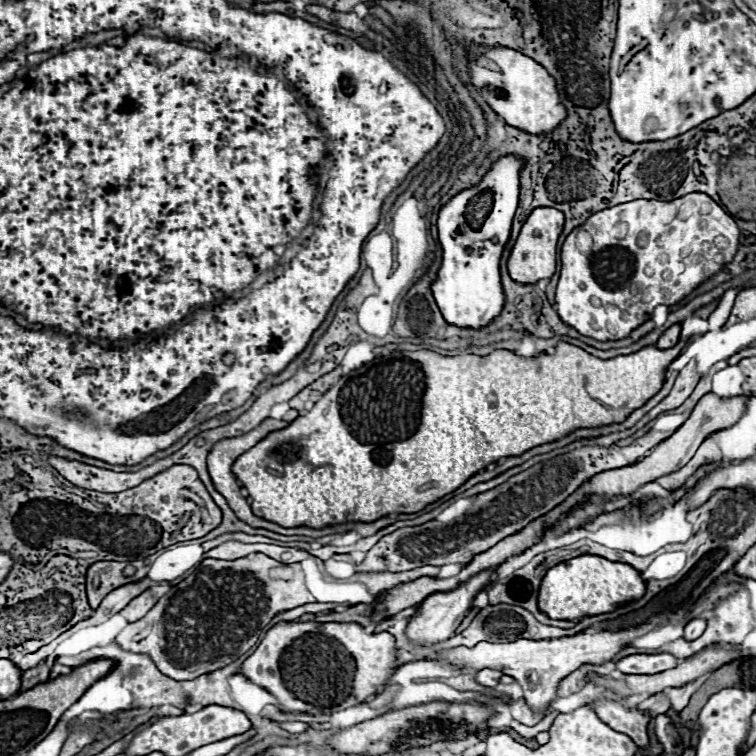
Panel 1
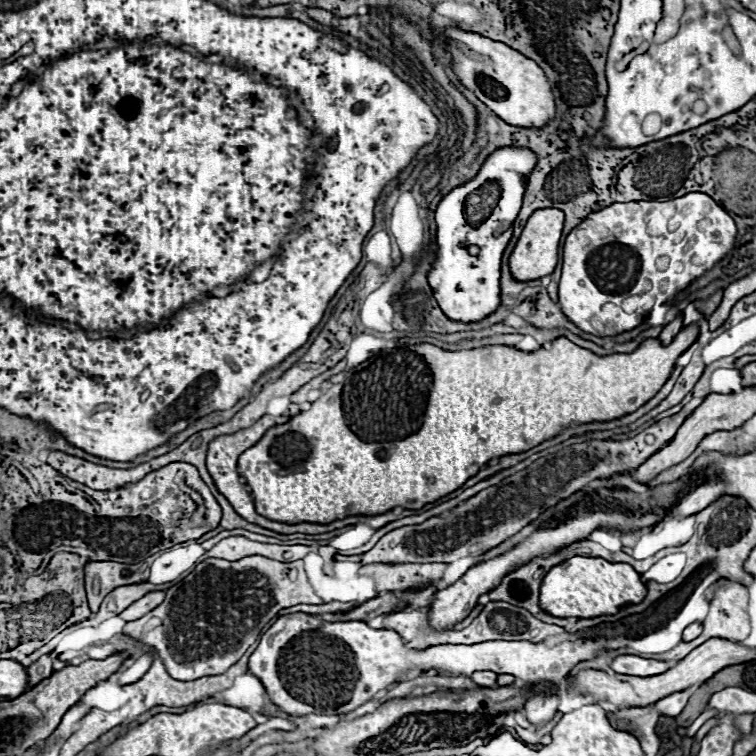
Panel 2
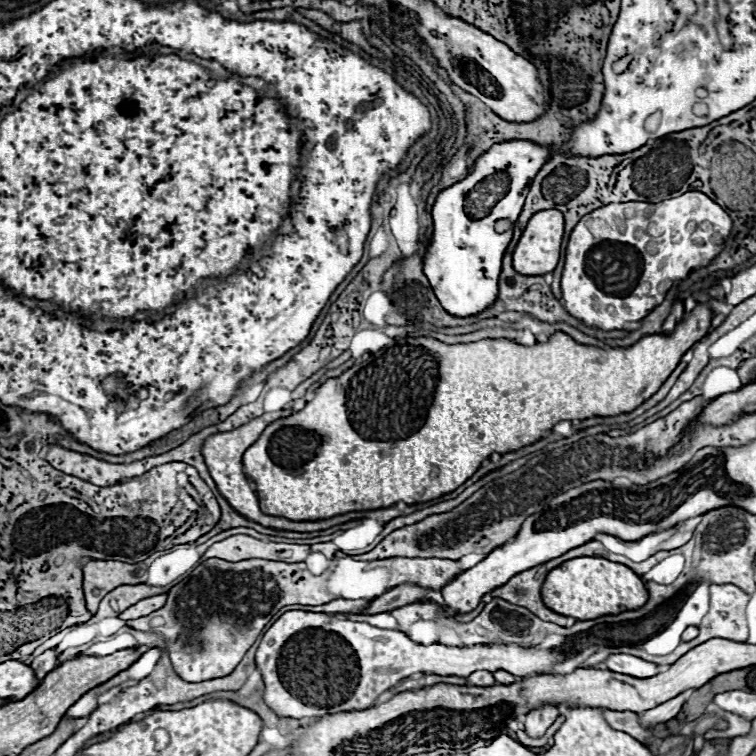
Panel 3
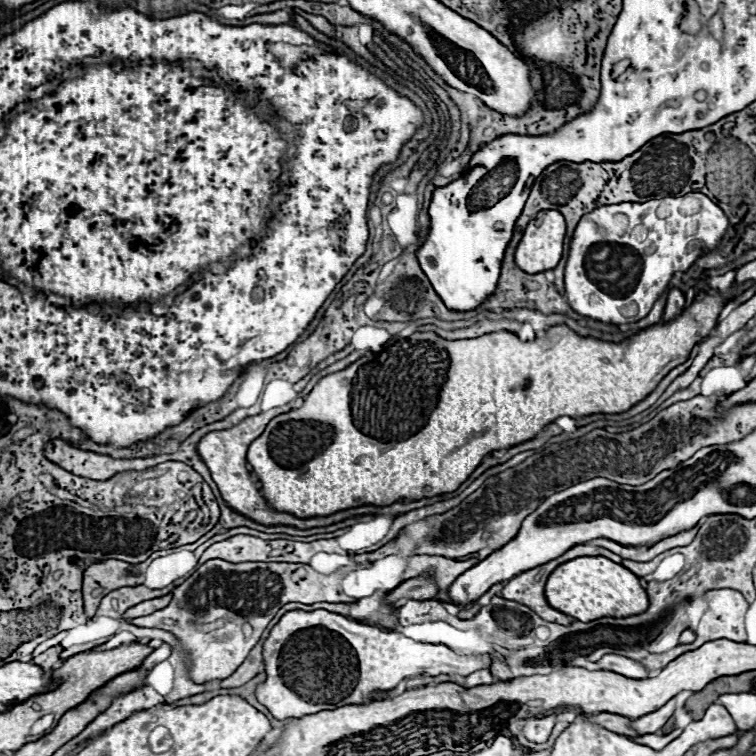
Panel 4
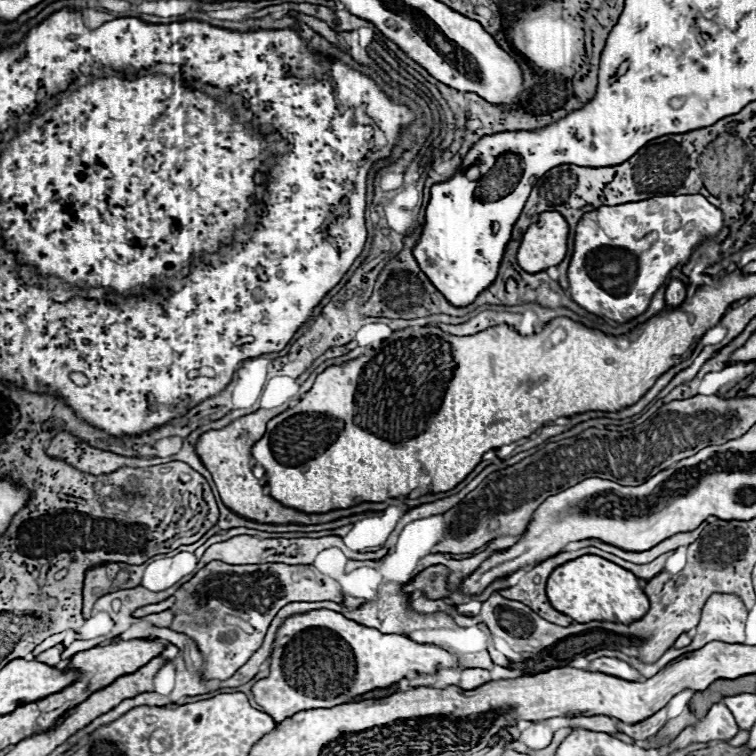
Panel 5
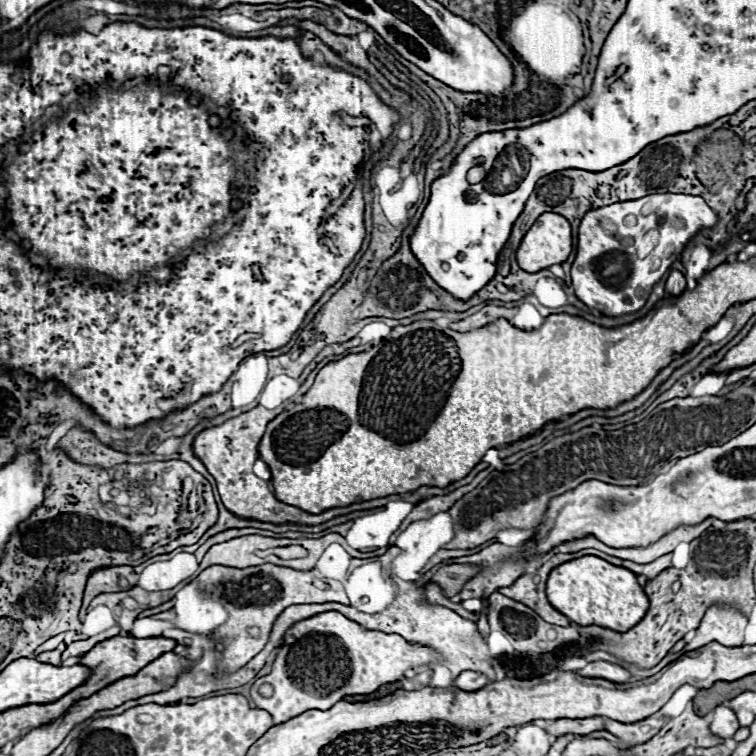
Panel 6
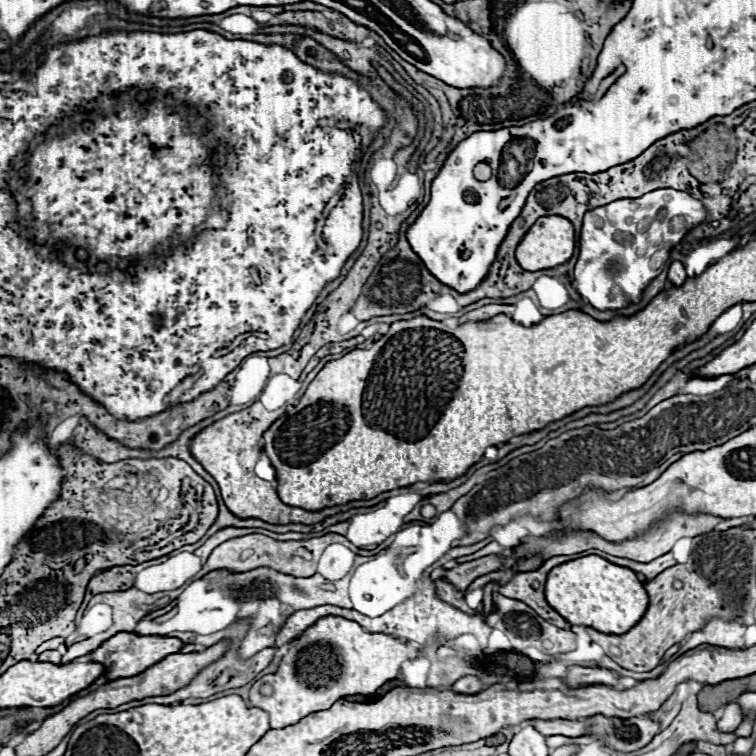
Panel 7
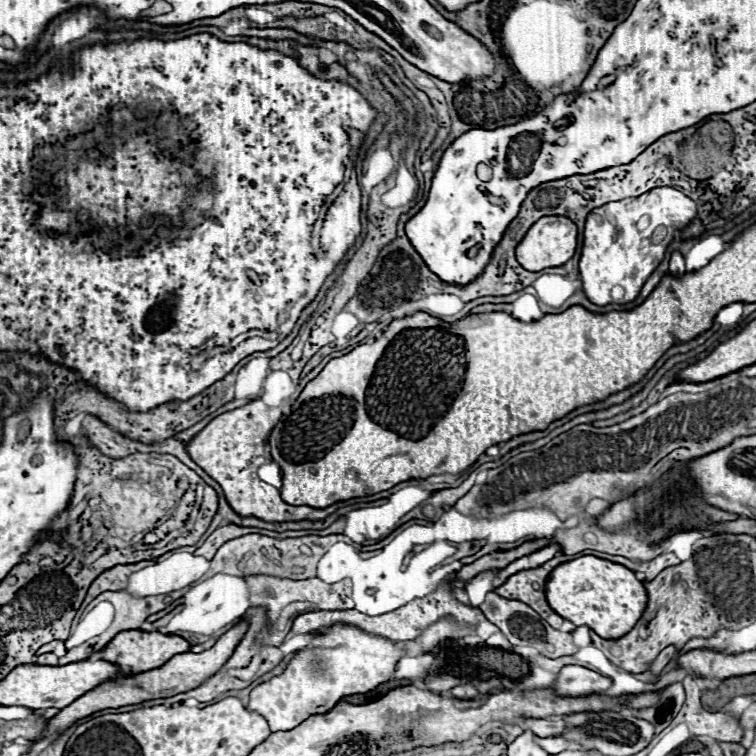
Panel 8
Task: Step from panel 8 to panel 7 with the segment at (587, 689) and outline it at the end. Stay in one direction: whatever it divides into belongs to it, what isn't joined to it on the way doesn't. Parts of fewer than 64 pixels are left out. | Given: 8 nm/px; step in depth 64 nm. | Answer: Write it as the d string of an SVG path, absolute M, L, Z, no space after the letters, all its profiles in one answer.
M572 666L566 676L562 678L570 688L578 688L578 684L606 684L614 686L618 680L618 674L604 668L586 668L586 666Z

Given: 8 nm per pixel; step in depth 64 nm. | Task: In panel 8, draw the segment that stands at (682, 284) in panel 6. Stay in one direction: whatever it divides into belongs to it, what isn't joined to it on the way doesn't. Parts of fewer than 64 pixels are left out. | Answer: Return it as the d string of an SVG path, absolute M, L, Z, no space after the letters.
M672 252L672 258L670 258L670 274L674 274L674 276L686 274L682 252Z

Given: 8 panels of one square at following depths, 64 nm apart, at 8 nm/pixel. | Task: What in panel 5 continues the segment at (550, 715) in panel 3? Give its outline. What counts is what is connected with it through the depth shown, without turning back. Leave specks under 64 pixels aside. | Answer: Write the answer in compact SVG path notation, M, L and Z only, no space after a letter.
M532 722L526 730L520 732L520 742L530 750L542 750L550 744L550 740L552 740L552 730L546 724Z

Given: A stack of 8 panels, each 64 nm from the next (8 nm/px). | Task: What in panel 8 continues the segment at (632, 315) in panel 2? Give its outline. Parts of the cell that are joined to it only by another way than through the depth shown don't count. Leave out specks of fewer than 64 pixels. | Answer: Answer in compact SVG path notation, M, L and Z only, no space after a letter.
M654 188L638 198L626 198L592 210L586 218L580 256L580 276L586 296L598 304L626 304L634 300L664 258L674 232L690 224L696 204L674 188Z

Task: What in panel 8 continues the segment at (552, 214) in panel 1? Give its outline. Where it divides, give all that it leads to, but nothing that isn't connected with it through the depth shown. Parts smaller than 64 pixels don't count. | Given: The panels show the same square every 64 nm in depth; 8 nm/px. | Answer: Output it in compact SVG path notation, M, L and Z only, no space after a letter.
M542 216L516 246L516 258L530 272L562 266L574 256L576 238L578 230L570 218Z

